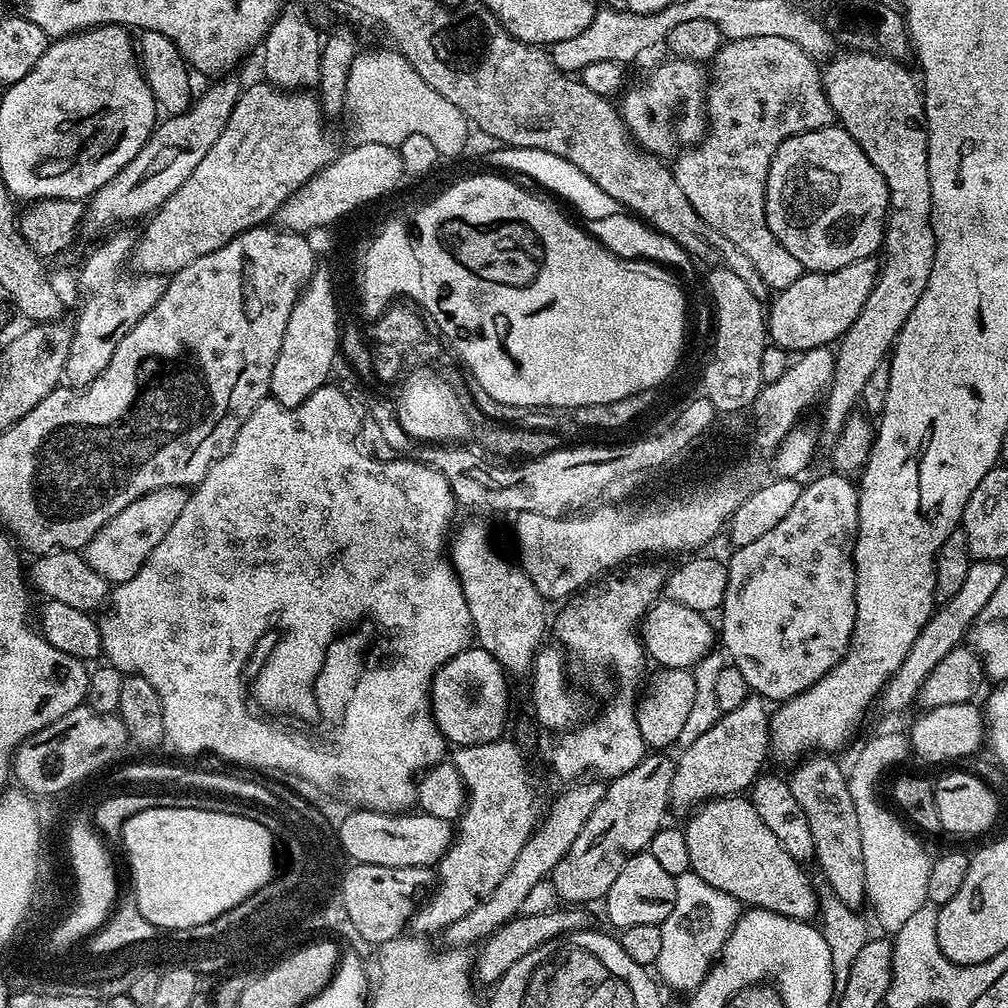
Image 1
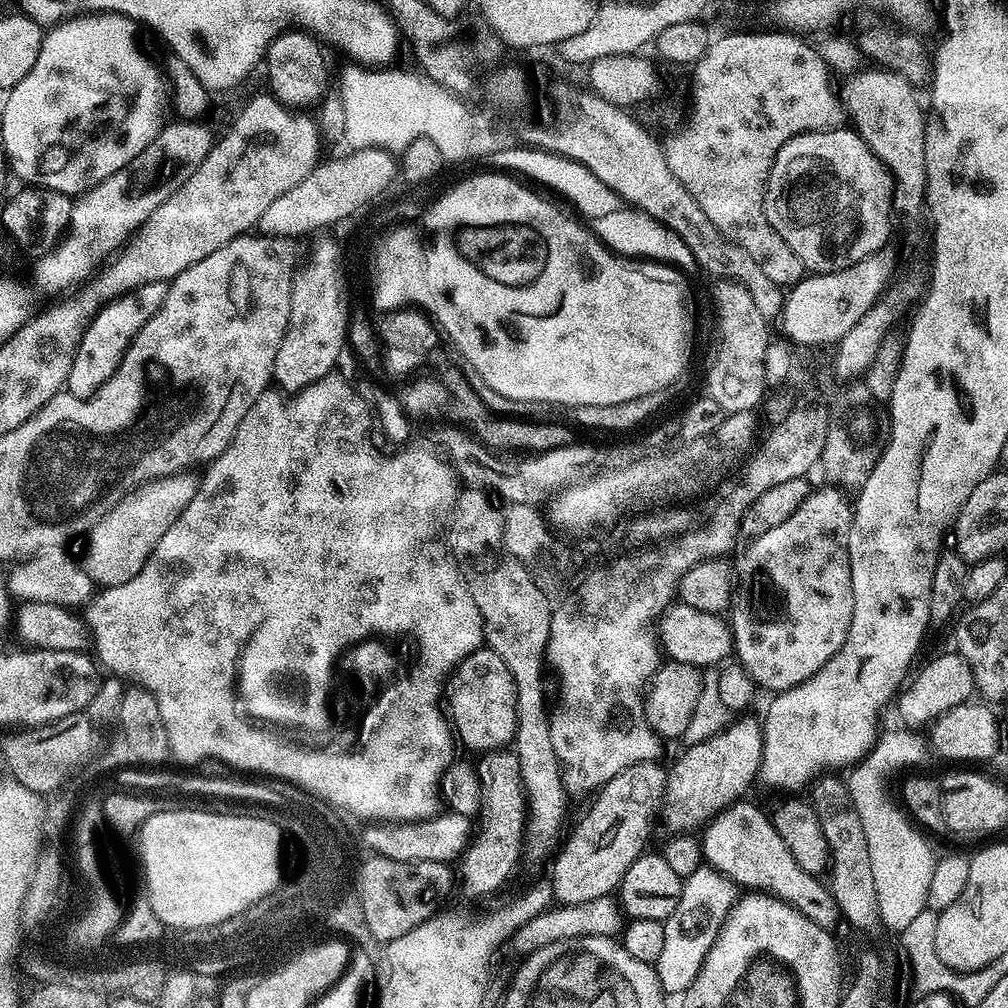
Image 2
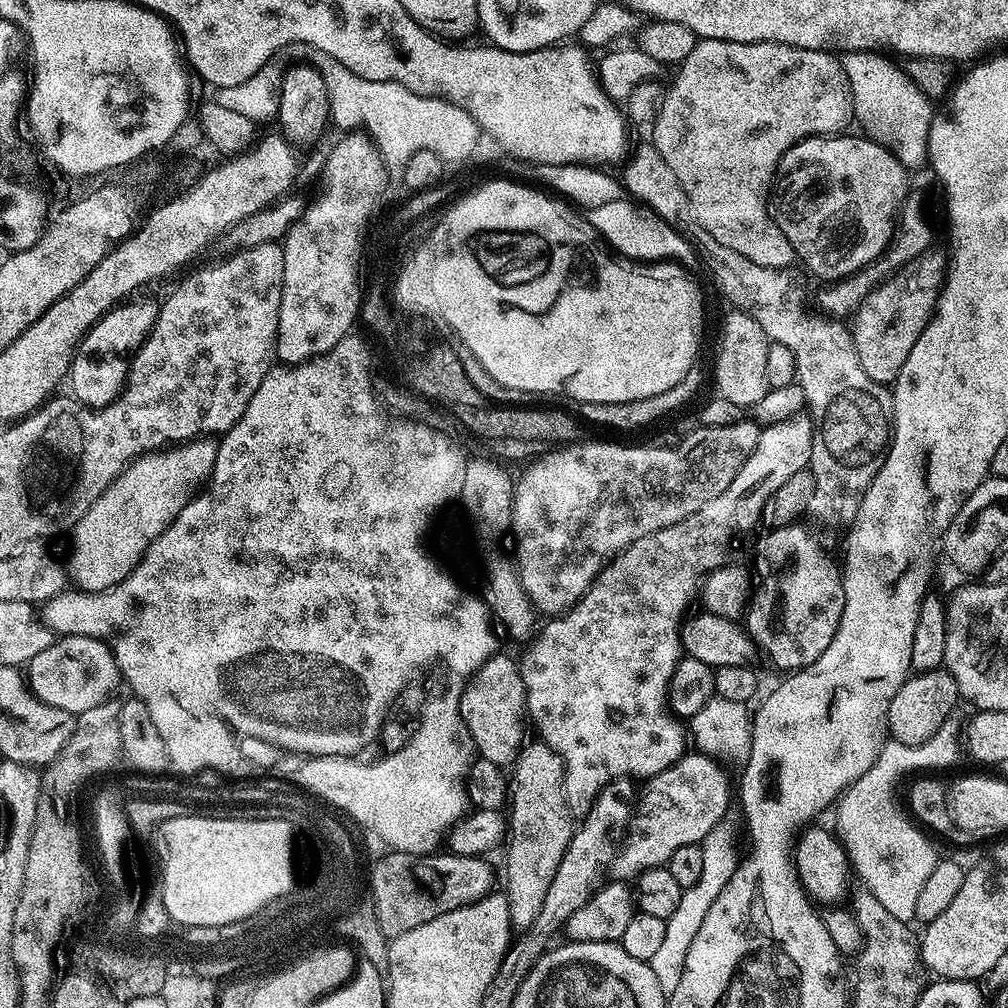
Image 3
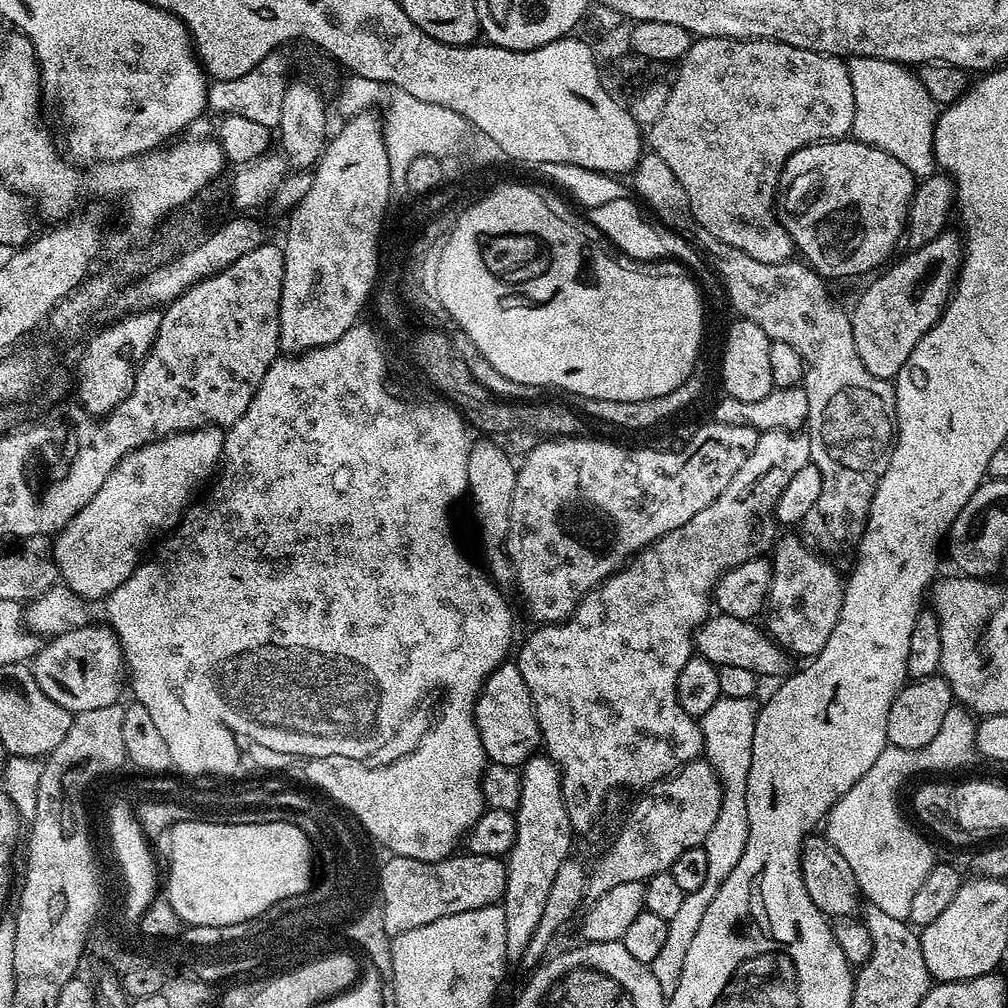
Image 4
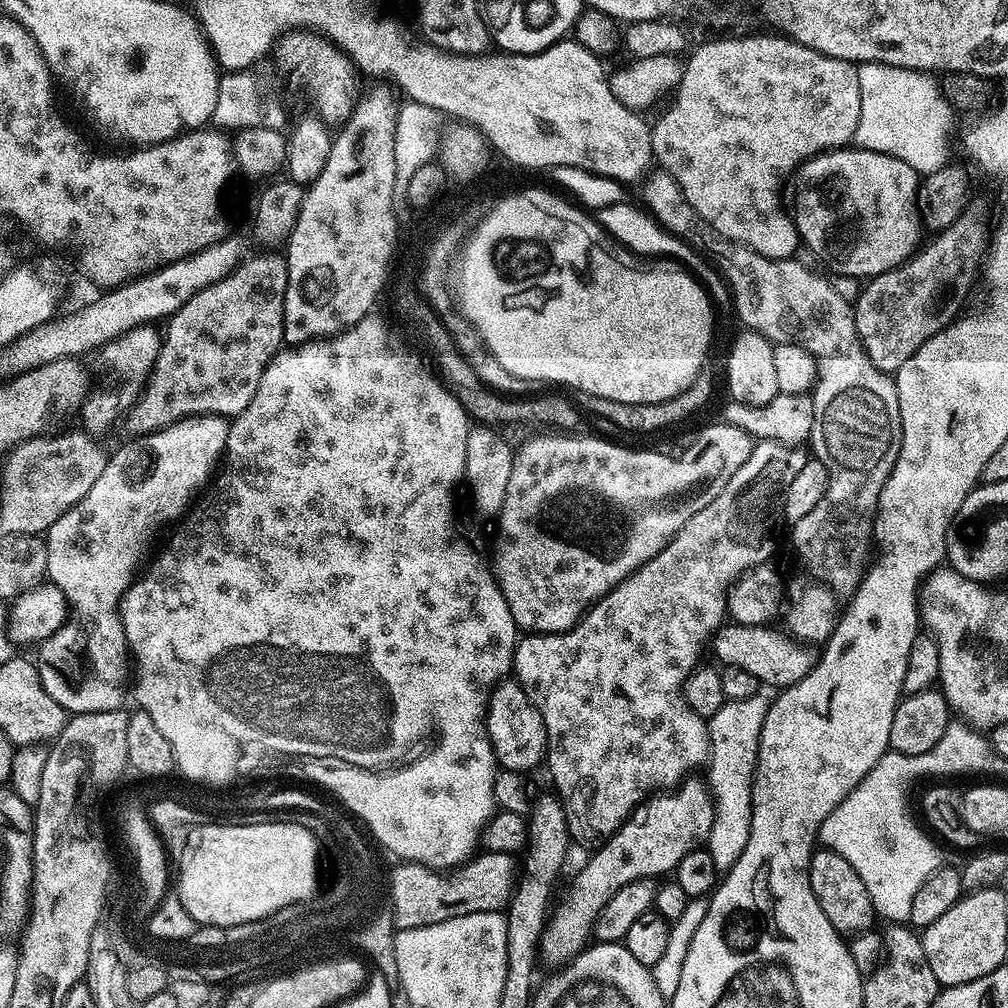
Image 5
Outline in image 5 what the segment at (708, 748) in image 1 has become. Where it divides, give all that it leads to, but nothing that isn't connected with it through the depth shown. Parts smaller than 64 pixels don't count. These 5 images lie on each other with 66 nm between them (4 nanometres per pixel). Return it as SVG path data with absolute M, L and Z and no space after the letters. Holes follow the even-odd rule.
M688 778L679 786L655 796L649 796L643 804L637 804L632 815L625 820L624 825L617 832L599 845L591 853L592 856L580 868L580 873L572 880L572 885L568 888L568 893L564 896L564 901L560 905L555 905L554 911L549 915L544 932L540 936L539 955L548 964L563 966L568 961L575 959L580 952L589 947L594 936L596 919L602 914L602 908L622 886L626 886L635 880L645 878L660 878L663 872L671 873L694 849L707 845L708 835L714 826L714 812L712 806L712 794L708 791L708 785L703 779Z

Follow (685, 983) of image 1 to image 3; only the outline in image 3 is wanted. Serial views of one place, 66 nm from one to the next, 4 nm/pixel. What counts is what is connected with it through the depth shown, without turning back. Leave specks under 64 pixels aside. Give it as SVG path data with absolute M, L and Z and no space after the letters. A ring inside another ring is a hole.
M726 826L710 830L706 838L700 844L702 850L702 876L694 886L683 889L680 901L666 920L666 942L654 953L650 961L654 970L654 978L658 978L658 986L662 986L665 994L678 990L678 982L682 982L682 974L686 966L686 956L690 954L690 946L694 938L698 938L698 930L702 930L702 922L706 922L706 914L710 914L710 906L714 906L714 900L718 894L730 882L730 878L738 867L736 850L732 846L732 836Z

